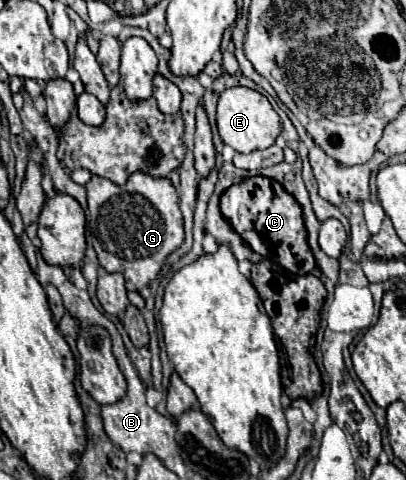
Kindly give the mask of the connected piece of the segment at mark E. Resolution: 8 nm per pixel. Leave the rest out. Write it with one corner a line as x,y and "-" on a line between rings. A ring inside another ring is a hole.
234,86
220,94
216,126
218,126
218,134
224,140
224,144
232,146
236,152
242,152
242,154
272,146
276,142
276,136
282,130
280,116
272,108
268,98
262,96
260,92
244,88
244,86

